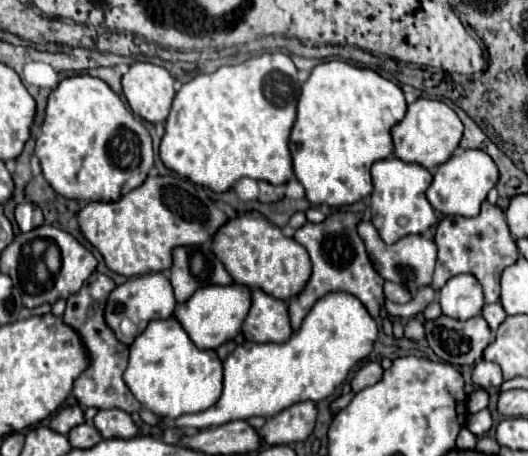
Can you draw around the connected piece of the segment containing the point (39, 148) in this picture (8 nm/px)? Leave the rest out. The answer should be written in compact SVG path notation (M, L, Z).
M73 75L61 79L47 101L47 117L41 125L41 135L35 139L35 155L39 157L43 177L61 195L83 201L117 201L131 189L143 183L151 165L153 149L151 135L143 123L123 105L111 87L91 75Z

